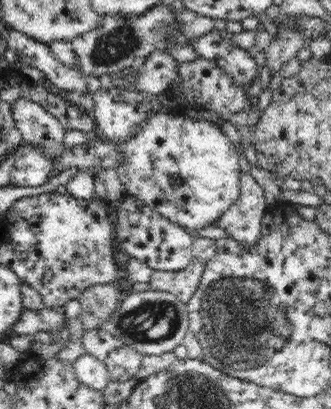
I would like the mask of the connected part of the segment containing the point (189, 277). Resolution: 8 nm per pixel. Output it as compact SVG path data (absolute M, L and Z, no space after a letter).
M193 257L185 269L176 272L152 270L148 281L150 289L171 291L183 303L187 303L199 287L205 266L205 262Z

